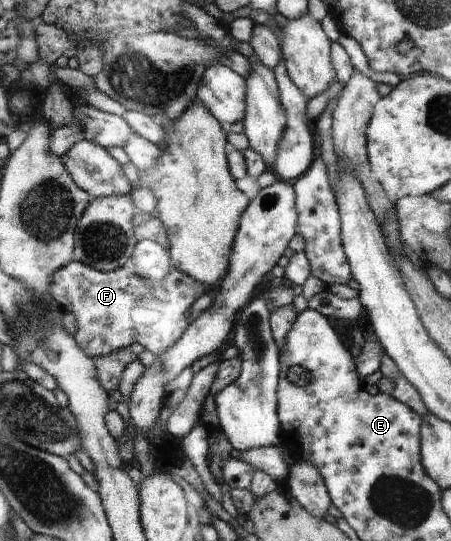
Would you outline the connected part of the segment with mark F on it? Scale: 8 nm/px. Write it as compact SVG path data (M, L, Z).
M74 261L66 268L59 269L52 277L49 289L51 297L61 305L62 310L73 313L75 317L75 341L86 351L90 357L109 356L113 352L129 348L134 343L141 344L145 350L154 356L165 353L173 348L189 328L191 321L191 307L208 289L199 281L195 281L191 275L178 271L171 266L169 275L163 279L163 287L149 289L143 279L139 279L129 267L122 267L113 272L101 272L92 269L83 262Z

